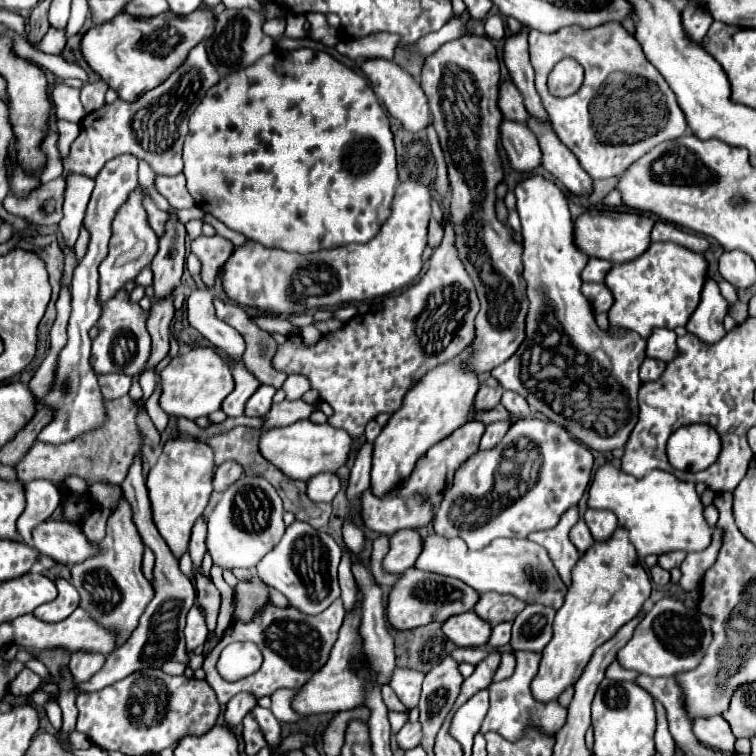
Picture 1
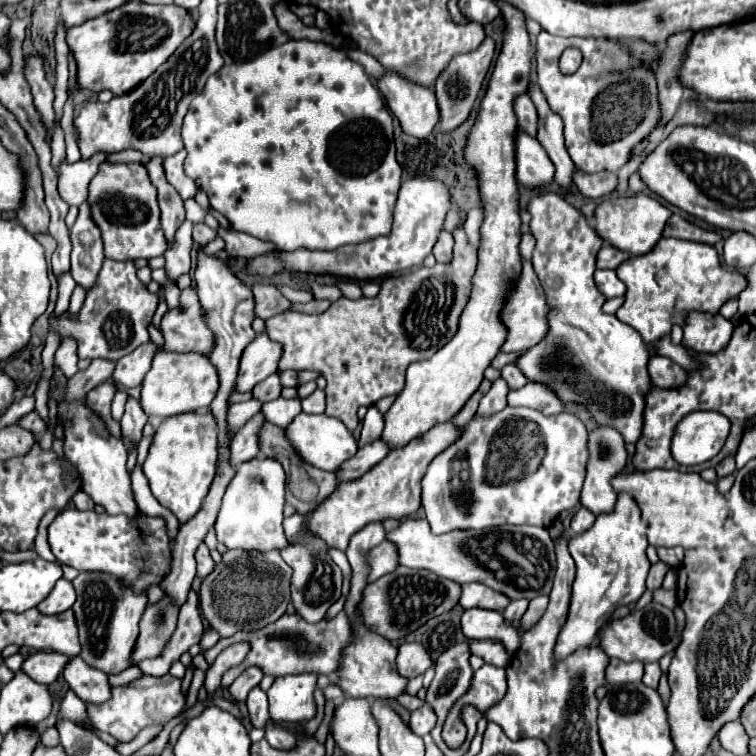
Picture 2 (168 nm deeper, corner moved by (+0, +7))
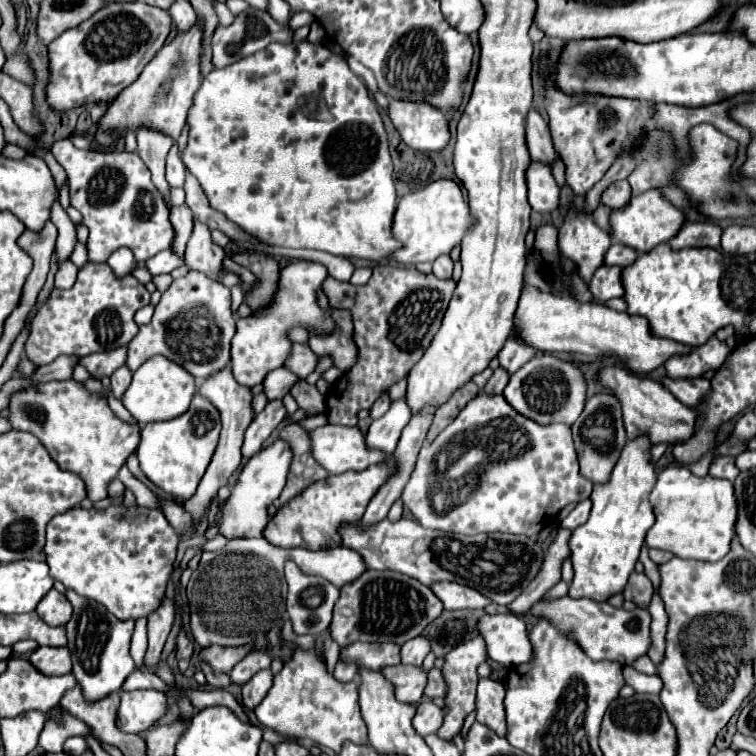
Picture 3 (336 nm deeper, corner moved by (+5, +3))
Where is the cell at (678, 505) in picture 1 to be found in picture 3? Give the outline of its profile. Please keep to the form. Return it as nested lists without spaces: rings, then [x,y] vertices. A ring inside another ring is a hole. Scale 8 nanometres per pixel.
[[[667,466],[655,478],[651,504],[657,520],[655,528],[645,536],[645,544],[649,548],[669,550],[679,558],[705,562],[717,562],[729,552],[737,520],[737,502],[731,482],[711,476],[699,478],[689,468]]]

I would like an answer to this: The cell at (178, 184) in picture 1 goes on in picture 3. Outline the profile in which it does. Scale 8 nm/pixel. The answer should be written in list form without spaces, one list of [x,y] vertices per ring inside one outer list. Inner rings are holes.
[[[173,144],[169,156],[167,156],[167,182],[171,188],[183,188],[185,184],[185,166],[179,158],[179,148]]]

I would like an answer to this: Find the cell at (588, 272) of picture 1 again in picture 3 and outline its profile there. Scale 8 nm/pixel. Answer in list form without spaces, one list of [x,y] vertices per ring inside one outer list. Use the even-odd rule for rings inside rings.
[[[611,244],[611,248],[605,254],[605,266],[621,266],[621,268],[625,268],[625,266],[633,264],[635,258],[637,258],[637,254],[631,248],[627,248],[623,244]]]

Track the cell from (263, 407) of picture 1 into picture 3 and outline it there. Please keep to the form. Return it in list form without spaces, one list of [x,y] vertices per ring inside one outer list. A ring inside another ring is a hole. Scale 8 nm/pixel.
[[[275,368],[263,380],[263,394],[267,396],[267,400],[281,400],[297,380],[299,378],[287,368]]]

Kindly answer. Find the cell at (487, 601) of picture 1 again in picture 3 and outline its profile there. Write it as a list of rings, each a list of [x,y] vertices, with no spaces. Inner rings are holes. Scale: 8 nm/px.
[[[439,582],[439,584],[433,584],[431,590],[439,596],[445,610],[463,610],[463,608],[485,610],[491,604],[487,596],[483,596],[475,588],[455,584],[455,582]]]

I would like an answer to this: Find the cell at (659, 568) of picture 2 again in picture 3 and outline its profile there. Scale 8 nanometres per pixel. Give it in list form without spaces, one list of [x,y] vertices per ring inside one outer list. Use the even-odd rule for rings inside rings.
[[[631,574],[631,580],[627,582],[627,590],[623,590],[625,600],[633,600],[635,604],[639,604],[641,608],[649,606],[649,600],[653,596],[653,586],[651,580],[645,574]]]

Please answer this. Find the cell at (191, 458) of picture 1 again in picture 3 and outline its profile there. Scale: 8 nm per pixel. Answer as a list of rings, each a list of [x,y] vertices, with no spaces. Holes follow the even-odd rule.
[[[195,394],[191,408],[175,420],[145,424],[141,430],[141,442],[137,448],[141,472],[177,504],[185,504],[197,490],[207,464],[215,452],[219,440],[219,412],[201,394]]]

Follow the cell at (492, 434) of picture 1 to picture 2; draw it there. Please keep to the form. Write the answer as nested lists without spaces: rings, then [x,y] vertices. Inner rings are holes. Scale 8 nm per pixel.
[[[498,378],[492,388],[488,390],[488,394],[484,394],[484,398],[480,400],[480,406],[478,406],[478,414],[480,416],[490,416],[498,410],[502,410],[506,406],[506,394],[508,394],[508,384],[504,378]]]

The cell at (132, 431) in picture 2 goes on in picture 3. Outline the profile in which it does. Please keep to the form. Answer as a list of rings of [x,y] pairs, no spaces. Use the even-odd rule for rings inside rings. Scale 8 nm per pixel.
[[[123,366],[123,368],[113,372],[113,376],[111,376],[111,390],[113,390],[113,396],[117,400],[123,398],[125,390],[129,388],[129,384],[131,384],[131,372],[129,372],[129,368]]]

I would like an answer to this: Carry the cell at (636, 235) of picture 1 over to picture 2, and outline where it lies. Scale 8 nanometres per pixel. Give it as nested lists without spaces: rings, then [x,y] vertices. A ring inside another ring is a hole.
[[[646,194],[614,196],[614,198],[604,200],[596,208],[594,230],[598,236],[602,236],[608,244],[612,244],[618,250],[632,252],[632,254],[646,254],[662,238],[664,224],[670,216],[672,216],[672,212],[664,204],[660,204],[656,198],[650,198]]]

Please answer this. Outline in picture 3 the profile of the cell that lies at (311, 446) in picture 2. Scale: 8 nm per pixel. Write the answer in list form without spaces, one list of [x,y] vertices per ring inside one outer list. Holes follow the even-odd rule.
[[[325,424],[311,430],[309,440],[313,458],[329,474],[343,474],[349,470],[361,472],[385,458],[383,452],[365,448],[365,438],[357,426]]]

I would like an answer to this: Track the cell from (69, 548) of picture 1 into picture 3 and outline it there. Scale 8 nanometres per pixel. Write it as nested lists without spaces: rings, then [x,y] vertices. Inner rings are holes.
[[[77,506],[55,516],[47,524],[45,556],[51,568],[51,576],[63,582],[65,588],[73,588],[77,590],[77,594],[105,604],[107,610],[115,614],[119,620],[137,620],[141,616],[149,616],[155,608],[159,608],[161,598],[165,596],[167,580],[173,572],[177,544],[177,532],[171,528],[163,512],[159,510],[143,506],[111,506],[107,510],[85,510]]]

